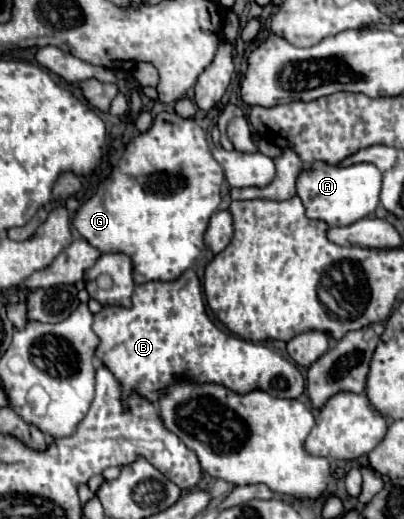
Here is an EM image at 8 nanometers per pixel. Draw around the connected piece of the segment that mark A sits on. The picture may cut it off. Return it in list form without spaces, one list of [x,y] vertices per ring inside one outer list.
[[[315,161],[307,171],[297,177],[297,195],[301,197],[307,217],[321,219],[329,227],[345,227],[363,217],[373,215],[379,205],[381,193],[381,173],[371,163],[355,163],[349,167],[329,165],[323,161]]]

